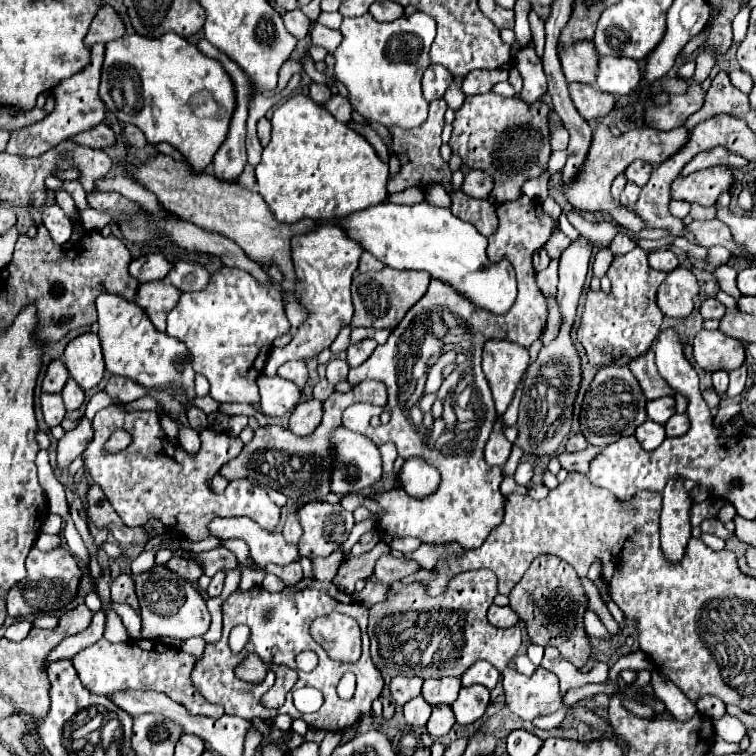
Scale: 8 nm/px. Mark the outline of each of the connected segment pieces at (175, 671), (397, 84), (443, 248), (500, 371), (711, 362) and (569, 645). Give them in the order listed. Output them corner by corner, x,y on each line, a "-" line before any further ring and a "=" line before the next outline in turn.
107,639
97,641
95,645
83,649
73,657
73,665
79,673
81,683
97,695
111,697
111,693
127,691
127,689
151,689
169,695
173,701
185,705
185,709
193,715
205,717
221,717
223,707
211,705
203,701
203,697
195,691
191,683
191,671
195,667
195,657
173,647
165,647
165,651
157,651
159,641
151,639
133,639
129,643
109,643
=
417,11
413,15
403,15
393,23
377,23
367,13
361,17
343,19
343,25
339,31
343,33
343,41
333,53
335,77
347,87
353,109
363,117
385,125
387,129
419,127
427,119
427,111
429,111
429,103
421,95
421,77
423,77
423,71
429,67
427,53
435,39
435,19
=
425,201
417,205
379,203
339,221
349,237
359,241
369,253
393,269
427,271
431,277
451,285
475,307
495,315
505,315
517,297
515,271
507,259
493,263
487,259
487,237
471,223
455,217
447,207
433,207
=
497,339
487,341
483,349
483,373
491,387
499,415
503,415
511,405
527,365
529,351
525,347
=
701,329
695,335
693,357
697,365
709,373
713,371
733,371
745,361
745,347
741,341
727,337
721,331
=
539,555
523,579
509,595
509,607
527,623
527,633
533,645
557,647
563,659
581,669
589,657
589,639
583,627
583,613
587,611
587,595
579,581
579,575
571,565
559,561
555,555

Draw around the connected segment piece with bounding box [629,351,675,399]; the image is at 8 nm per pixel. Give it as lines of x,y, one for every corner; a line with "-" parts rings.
647,351
645,355
633,359
629,363
629,369
631,373
637,377
641,389
643,389
643,395
647,399
659,399
663,395
673,395
675,391
659,377
657,373
657,367
655,367
655,355
653,351

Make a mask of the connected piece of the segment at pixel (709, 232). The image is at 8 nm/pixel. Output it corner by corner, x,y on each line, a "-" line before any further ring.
711,219
711,221
691,221
687,225
687,231
697,239
697,245
703,247
713,247
713,245
723,245
727,247
733,255
737,255
737,247
733,243
731,231
725,223
721,223
719,219

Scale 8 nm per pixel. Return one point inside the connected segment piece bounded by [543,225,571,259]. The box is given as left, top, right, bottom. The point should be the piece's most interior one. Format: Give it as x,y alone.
558,244

